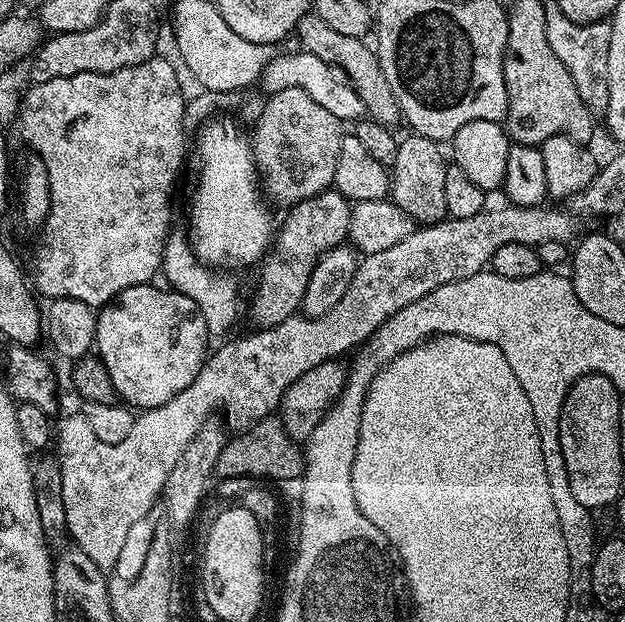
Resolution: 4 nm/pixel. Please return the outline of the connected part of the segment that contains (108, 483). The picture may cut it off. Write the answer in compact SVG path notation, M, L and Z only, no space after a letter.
M550 206L504 207L490 207L475 214L475 218L446 218L439 224L426 224L407 234L401 242L396 242L395 246L366 255L358 263L347 286L347 294L343 294L343 298L339 298L339 302L335 302L331 310L320 314L298 314L287 318L287 322L279 322L279 326L258 328L250 331L250 336L241 336L238 340L230 339L225 342L230 344L223 345L217 353L214 351L206 359L195 382L191 382L187 390L175 394L175 398L171 398L171 402L163 402L163 406L147 408L134 415L131 431L127 433L127 438L123 438L123 442L99 442L83 414L69 416L62 424L58 423L55 428L55 455L63 470L63 510L67 514L68 535L73 535L72 543L81 548L83 554L87 554L87 558L95 566L102 570L113 570L131 526L162 499L167 474L175 470L179 454L183 454L201 428L209 423L212 412L222 408L225 411L224 423L229 428L231 426L233 430L247 429L264 416L272 416L280 409L287 386L291 386L295 378L299 378L299 374L307 374L307 370L319 366L325 360L344 357L344 352L352 353L360 349L361 345L375 334L375 330L379 330L379 326L387 322L387 318L403 310L403 306L419 302L423 294L431 294L431 290L447 282L471 278L471 274L482 271L495 254L495 250L499 250L499 246L507 246L507 242L523 242L534 246L543 242L569 244L578 235L578 221L568 211L560 212L557 208L549 208Z

